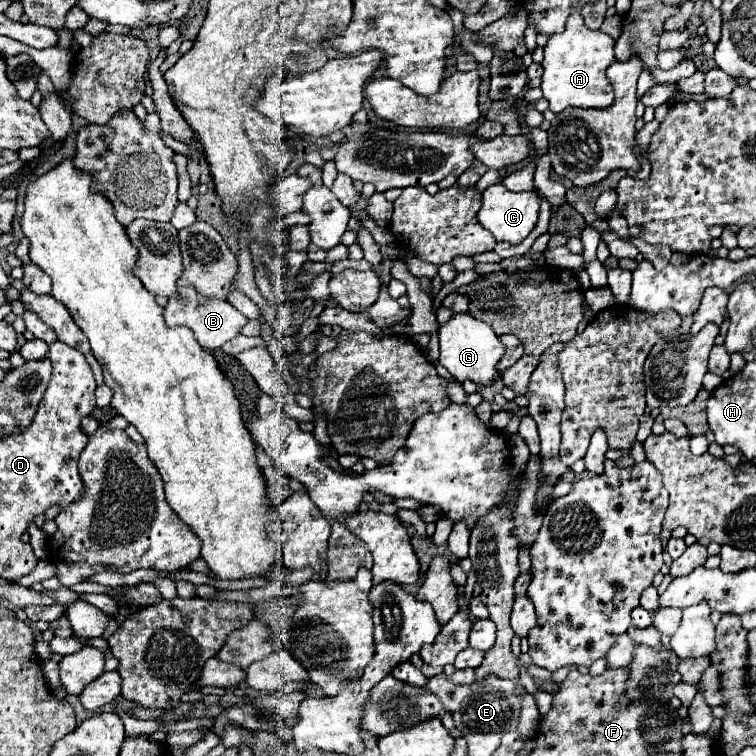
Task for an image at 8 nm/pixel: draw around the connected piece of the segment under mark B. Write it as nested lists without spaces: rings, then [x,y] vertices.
[[[183,286],[183,288],[179,288],[179,292],[175,296],[169,298],[169,302],[165,306],[165,322],[167,322],[167,326],[191,328],[195,334],[195,340],[205,350],[215,350],[215,348],[221,348],[227,340],[235,338],[241,332],[241,328],[247,324],[247,318],[239,310],[235,310],[229,302],[203,296],[193,286]]]

